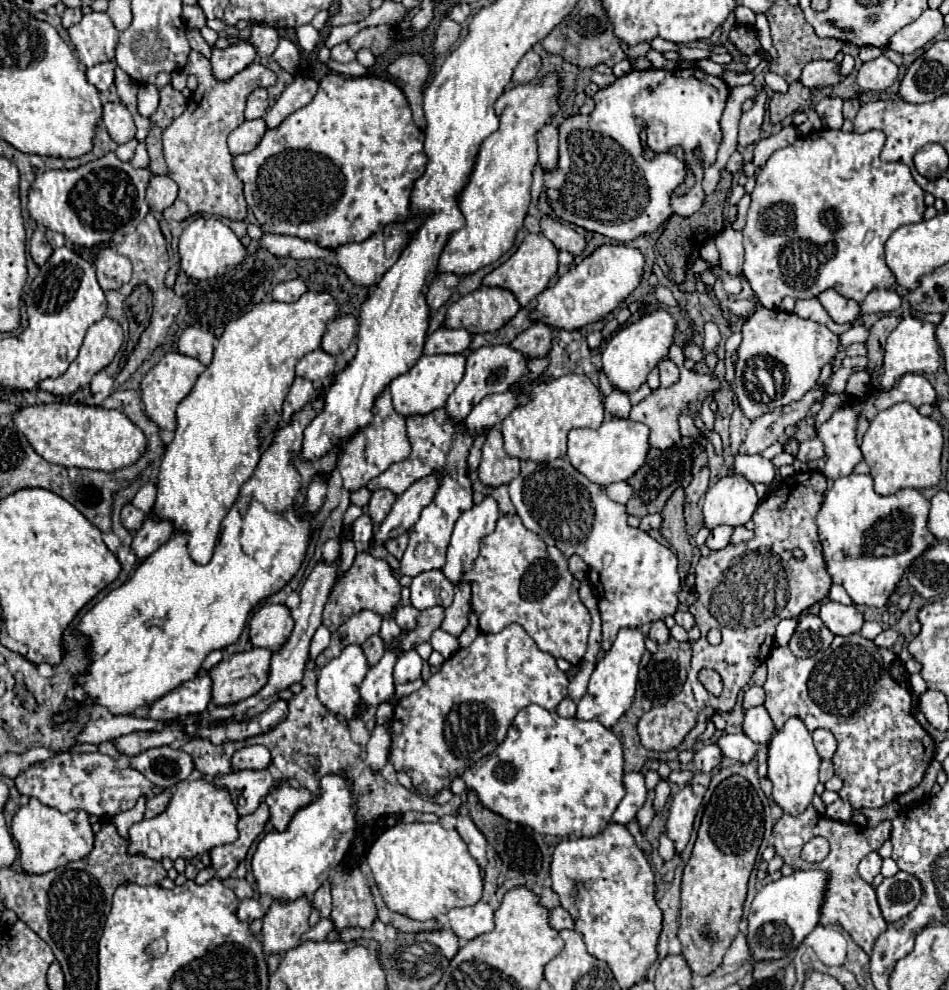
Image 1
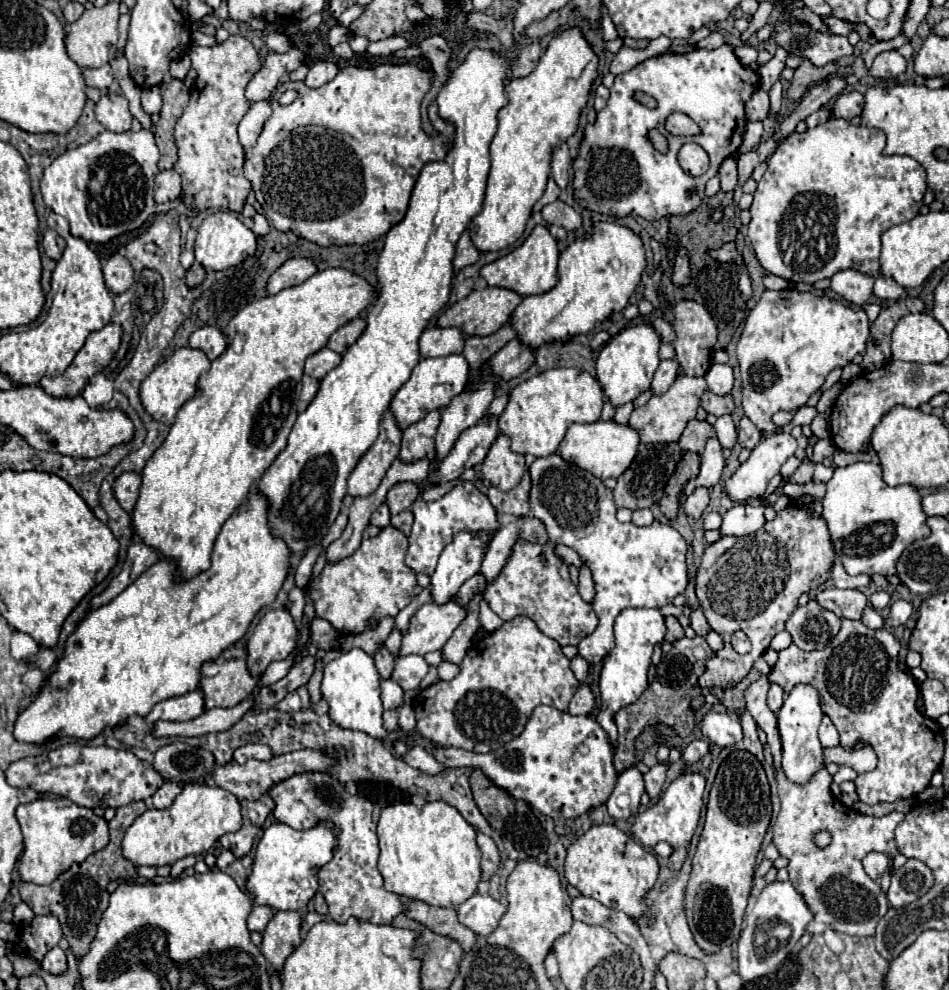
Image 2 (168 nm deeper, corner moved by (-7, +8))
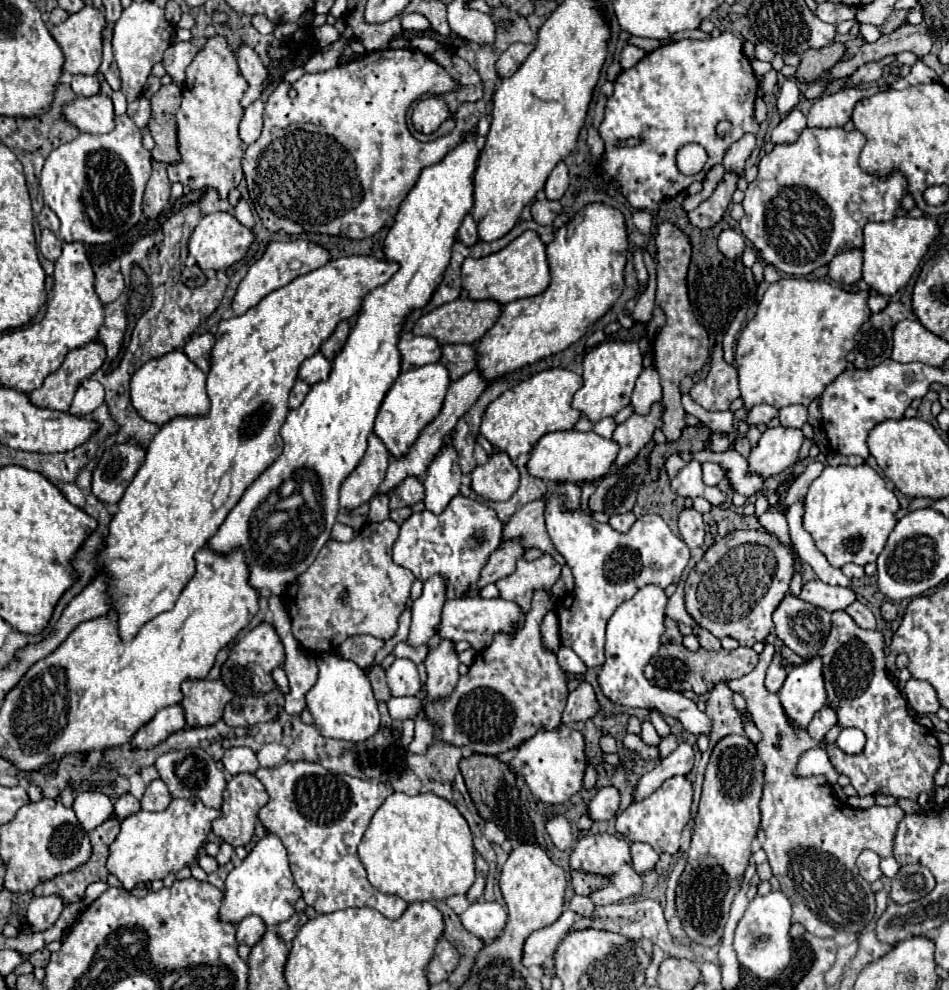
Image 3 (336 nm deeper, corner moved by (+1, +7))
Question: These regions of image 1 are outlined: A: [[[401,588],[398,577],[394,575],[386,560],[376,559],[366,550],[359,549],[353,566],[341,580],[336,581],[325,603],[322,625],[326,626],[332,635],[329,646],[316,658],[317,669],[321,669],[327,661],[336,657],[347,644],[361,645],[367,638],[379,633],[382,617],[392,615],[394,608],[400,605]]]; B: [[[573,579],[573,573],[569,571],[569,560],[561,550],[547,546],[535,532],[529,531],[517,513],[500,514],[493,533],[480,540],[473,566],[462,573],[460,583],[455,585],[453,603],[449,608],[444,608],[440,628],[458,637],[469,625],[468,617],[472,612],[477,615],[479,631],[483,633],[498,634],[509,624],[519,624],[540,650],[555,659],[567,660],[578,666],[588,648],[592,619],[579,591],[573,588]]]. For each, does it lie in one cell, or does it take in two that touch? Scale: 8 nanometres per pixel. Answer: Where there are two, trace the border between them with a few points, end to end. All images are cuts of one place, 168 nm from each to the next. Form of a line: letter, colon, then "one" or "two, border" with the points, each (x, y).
A: two, border (382, 616), (376, 611), (363, 609), (351, 615), (332, 633)
B: two, border (460, 583), (466, 582), (470, 587), (469, 605), (472, 611)

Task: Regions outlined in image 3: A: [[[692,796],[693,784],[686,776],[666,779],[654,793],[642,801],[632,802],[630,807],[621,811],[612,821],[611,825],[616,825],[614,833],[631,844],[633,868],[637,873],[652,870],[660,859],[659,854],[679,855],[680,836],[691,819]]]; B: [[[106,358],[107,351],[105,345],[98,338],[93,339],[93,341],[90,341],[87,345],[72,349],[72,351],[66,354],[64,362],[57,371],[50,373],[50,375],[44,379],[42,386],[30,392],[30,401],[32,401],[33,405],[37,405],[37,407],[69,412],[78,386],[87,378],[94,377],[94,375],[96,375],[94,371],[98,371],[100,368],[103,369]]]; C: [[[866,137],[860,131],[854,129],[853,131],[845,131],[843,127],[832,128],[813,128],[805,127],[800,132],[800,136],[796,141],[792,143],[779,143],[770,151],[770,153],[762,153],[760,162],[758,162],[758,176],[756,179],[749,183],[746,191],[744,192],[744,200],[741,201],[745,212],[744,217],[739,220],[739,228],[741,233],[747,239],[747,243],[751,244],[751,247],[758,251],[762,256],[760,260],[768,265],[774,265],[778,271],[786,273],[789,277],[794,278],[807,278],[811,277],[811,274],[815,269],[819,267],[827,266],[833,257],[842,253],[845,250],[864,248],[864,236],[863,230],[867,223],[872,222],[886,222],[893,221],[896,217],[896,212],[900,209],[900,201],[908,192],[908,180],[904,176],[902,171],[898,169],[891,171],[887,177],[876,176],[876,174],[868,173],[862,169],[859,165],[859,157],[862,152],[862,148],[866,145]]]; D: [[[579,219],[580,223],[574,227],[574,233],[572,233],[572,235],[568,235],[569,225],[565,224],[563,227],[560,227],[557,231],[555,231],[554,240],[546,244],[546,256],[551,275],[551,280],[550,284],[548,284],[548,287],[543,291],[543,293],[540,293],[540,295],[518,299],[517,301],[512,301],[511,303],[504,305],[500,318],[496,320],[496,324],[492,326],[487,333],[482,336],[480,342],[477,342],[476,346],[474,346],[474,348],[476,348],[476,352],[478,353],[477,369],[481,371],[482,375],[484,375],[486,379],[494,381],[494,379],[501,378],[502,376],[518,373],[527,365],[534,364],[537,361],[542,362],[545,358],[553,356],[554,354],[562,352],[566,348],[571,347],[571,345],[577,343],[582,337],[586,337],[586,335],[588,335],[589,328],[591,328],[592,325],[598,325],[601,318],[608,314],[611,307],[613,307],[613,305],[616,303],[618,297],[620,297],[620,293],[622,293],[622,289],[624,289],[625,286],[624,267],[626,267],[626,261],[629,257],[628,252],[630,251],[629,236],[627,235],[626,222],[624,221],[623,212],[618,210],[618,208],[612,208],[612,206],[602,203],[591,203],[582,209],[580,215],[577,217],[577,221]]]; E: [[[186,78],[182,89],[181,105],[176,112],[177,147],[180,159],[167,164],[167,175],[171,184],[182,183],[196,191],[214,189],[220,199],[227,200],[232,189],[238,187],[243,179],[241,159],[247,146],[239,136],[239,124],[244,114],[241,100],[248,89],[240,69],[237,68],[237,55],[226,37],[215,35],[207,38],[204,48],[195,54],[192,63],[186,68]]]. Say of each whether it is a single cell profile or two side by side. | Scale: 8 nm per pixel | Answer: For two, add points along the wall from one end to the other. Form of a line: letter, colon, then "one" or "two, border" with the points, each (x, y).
A: two, border (630, 843), (647, 843), (658, 854)
B: one
C: one
D: one
E: one

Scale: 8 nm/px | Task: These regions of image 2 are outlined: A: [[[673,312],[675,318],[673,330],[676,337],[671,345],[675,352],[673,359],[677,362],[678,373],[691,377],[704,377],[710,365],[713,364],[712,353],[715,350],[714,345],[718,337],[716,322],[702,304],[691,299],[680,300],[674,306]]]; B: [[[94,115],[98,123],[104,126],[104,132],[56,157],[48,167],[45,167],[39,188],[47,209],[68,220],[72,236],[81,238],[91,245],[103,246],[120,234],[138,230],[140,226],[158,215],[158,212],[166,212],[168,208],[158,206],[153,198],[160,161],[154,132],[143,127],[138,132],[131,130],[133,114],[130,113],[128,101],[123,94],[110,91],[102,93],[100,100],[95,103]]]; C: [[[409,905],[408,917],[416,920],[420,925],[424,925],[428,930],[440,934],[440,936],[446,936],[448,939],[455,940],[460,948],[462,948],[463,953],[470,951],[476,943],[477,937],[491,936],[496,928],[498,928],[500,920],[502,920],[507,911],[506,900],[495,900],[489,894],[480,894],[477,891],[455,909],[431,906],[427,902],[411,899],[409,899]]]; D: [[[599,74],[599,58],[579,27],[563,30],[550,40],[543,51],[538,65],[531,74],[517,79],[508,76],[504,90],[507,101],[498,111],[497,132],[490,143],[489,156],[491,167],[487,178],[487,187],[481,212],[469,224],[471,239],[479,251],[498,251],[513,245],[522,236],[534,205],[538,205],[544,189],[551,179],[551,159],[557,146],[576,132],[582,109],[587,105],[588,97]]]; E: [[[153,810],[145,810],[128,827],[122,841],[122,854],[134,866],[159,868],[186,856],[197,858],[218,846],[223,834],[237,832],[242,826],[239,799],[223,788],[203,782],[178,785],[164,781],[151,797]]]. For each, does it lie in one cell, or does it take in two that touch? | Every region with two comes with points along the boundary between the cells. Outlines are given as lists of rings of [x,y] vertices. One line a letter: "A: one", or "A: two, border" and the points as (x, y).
A: one
B: two, border (104, 129), (116, 132), (130, 130)
C: two, border (455, 908), (457, 918), (477, 936)
D: one
E: two, border (182, 785), (168, 807), (154, 809)

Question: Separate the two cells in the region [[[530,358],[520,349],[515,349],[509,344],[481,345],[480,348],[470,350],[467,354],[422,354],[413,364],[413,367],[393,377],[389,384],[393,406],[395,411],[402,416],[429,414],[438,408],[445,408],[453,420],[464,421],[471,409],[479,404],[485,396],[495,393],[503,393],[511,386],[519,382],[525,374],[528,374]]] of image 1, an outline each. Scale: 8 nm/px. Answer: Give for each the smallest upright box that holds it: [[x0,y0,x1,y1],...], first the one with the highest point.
[[445,344,530,421],[389,354,466,416]]

